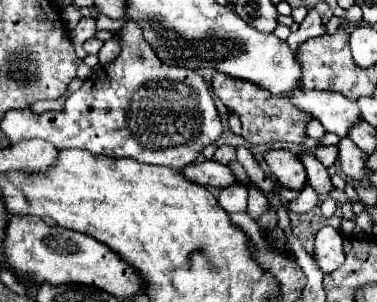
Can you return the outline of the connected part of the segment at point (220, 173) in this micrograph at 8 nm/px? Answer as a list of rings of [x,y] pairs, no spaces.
[[[205,160],[201,164],[191,164],[183,168],[183,174],[201,184],[201,186],[217,186],[217,188],[227,188],[231,184],[235,184],[235,174],[231,172],[229,166],[215,162],[215,160]]]

